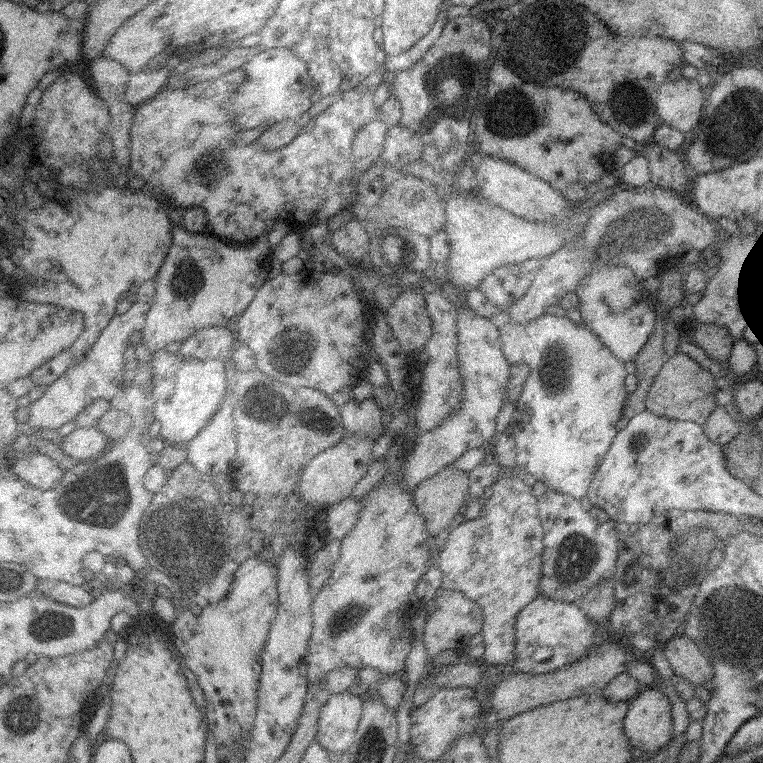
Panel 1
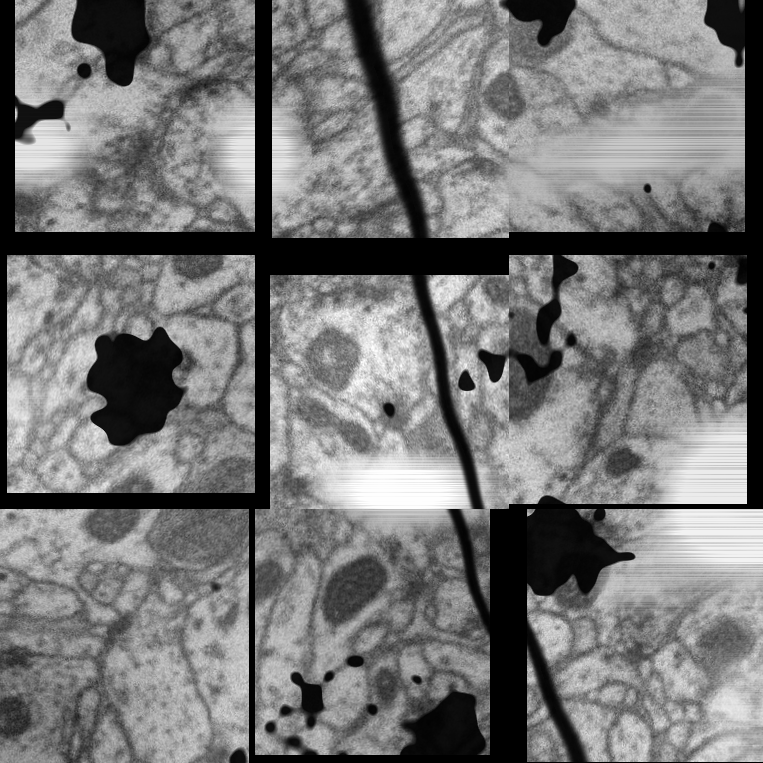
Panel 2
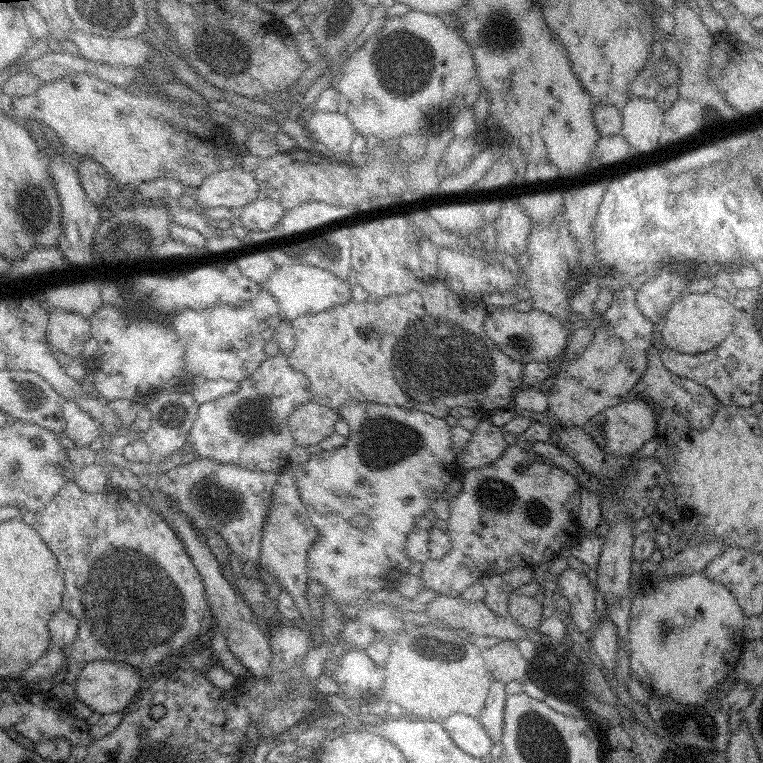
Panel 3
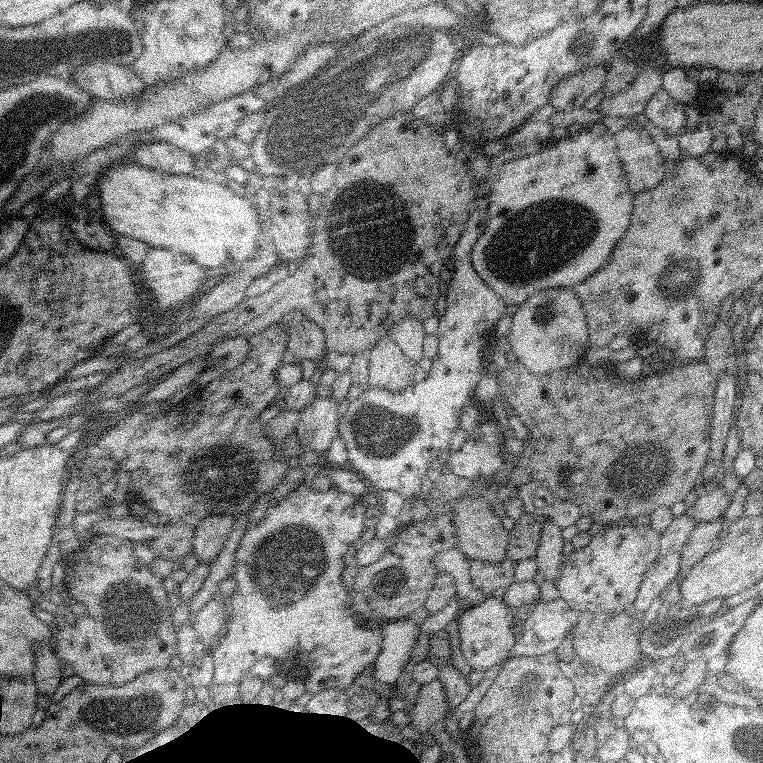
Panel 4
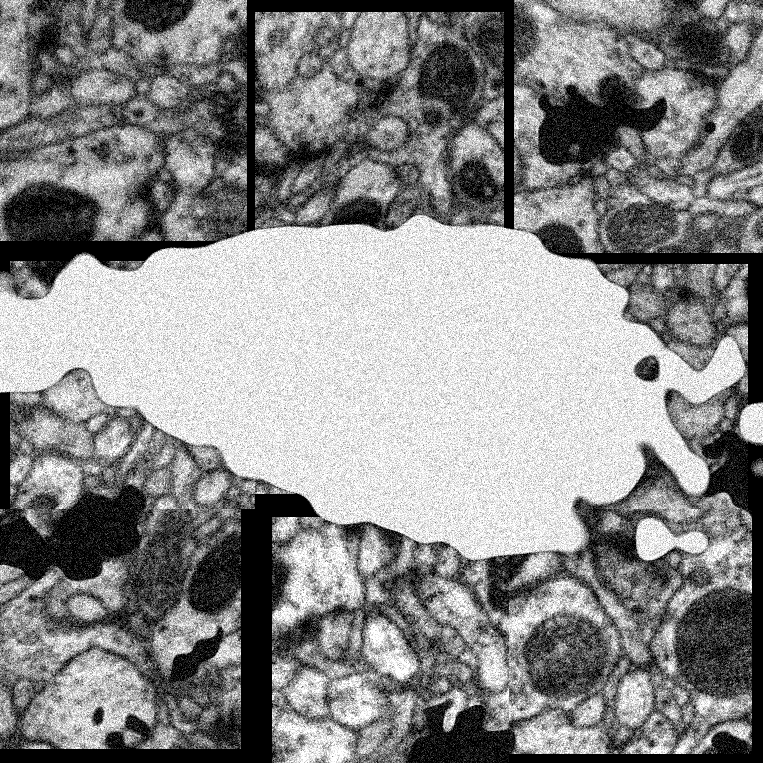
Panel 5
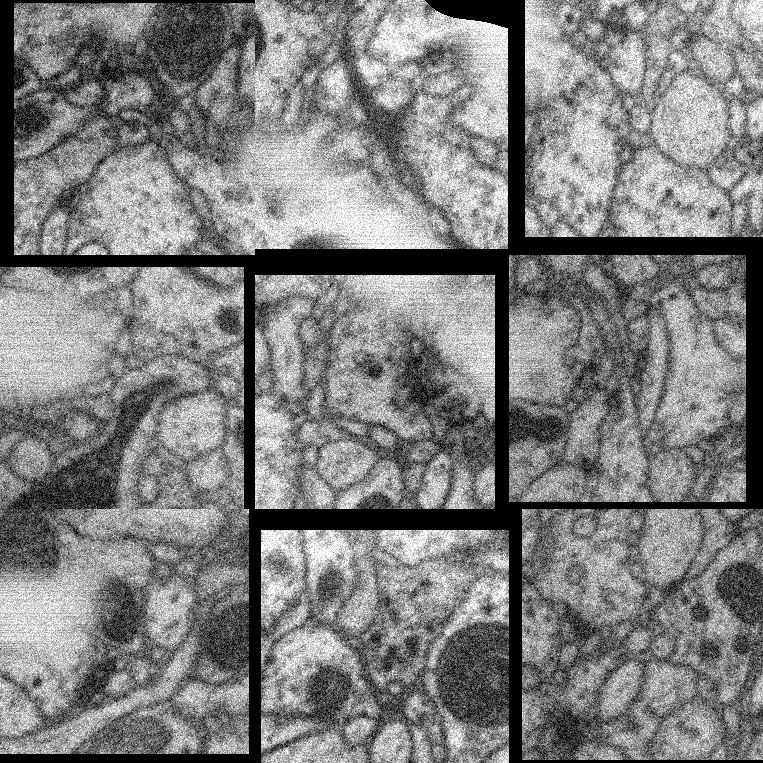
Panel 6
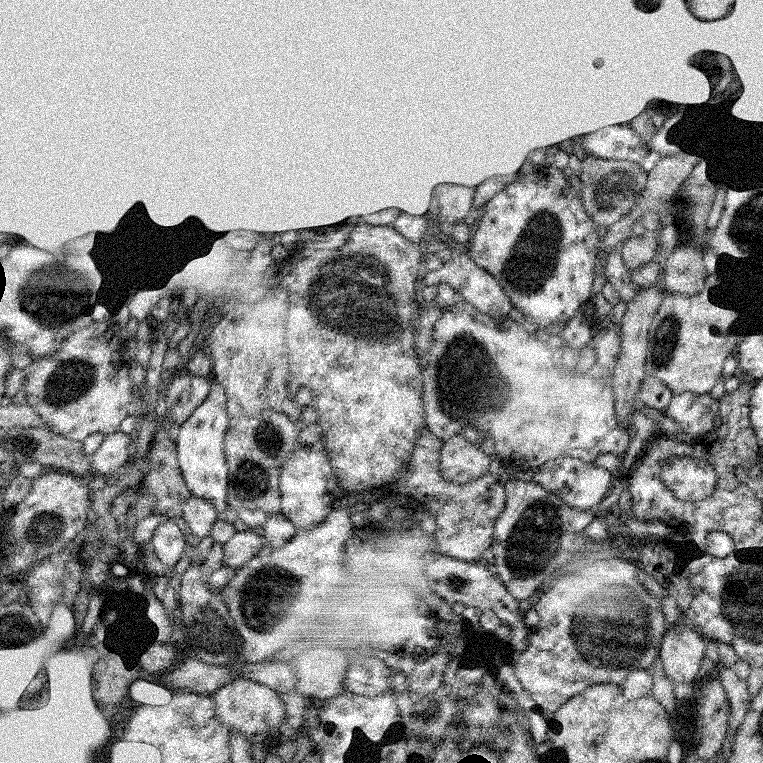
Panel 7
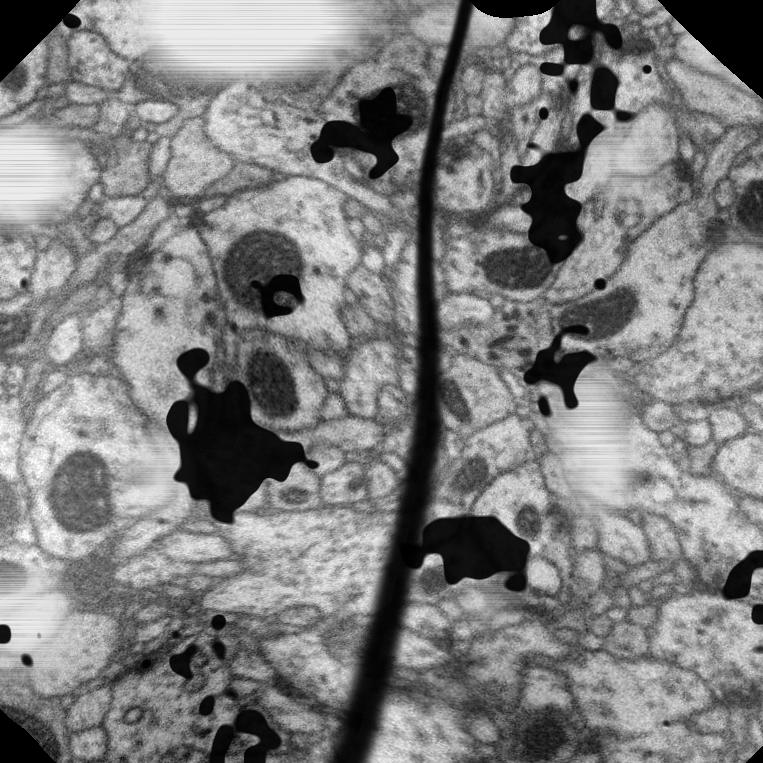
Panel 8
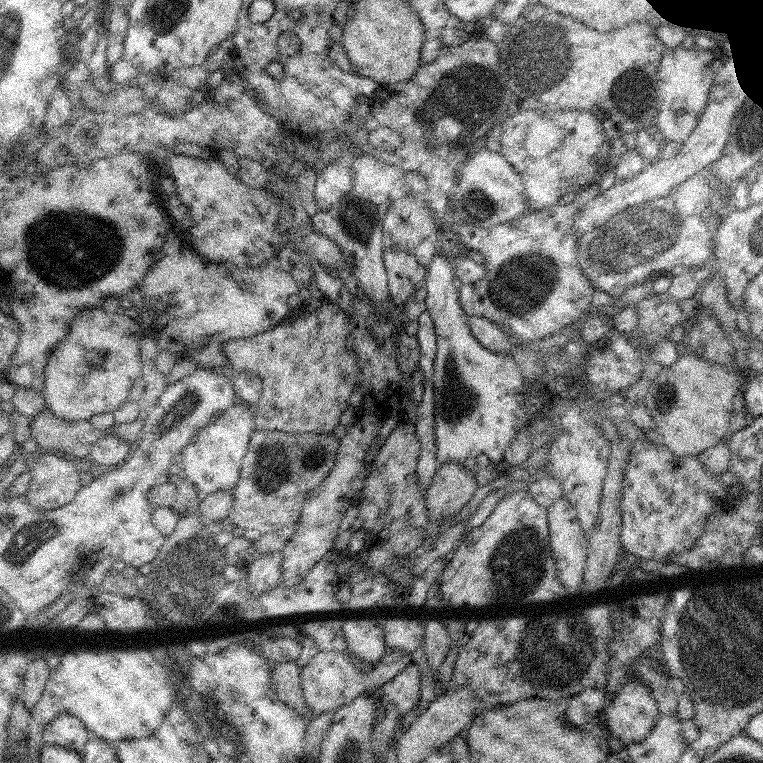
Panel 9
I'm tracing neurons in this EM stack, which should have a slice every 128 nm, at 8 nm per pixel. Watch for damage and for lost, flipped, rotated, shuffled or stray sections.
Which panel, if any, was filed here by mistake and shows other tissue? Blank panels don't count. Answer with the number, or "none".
4

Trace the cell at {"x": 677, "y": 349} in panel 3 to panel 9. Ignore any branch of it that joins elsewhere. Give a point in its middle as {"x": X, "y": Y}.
{"x": 383, "y": 45}

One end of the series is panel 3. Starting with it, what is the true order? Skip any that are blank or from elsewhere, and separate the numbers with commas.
3, 7, 5, 9, 6, 1, 2, 8

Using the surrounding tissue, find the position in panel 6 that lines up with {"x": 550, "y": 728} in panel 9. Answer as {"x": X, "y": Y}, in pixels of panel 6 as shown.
{"x": 326, "y": 760}

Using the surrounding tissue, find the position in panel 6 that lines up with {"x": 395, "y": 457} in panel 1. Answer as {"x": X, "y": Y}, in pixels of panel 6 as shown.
{"x": 622, "y": 452}

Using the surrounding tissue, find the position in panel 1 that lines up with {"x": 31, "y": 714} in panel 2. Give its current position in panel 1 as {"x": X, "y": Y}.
{"x": 49, "y": 715}

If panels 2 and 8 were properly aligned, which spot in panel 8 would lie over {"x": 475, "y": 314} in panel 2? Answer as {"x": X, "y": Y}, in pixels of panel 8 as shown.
{"x": 311, "y": 392}

